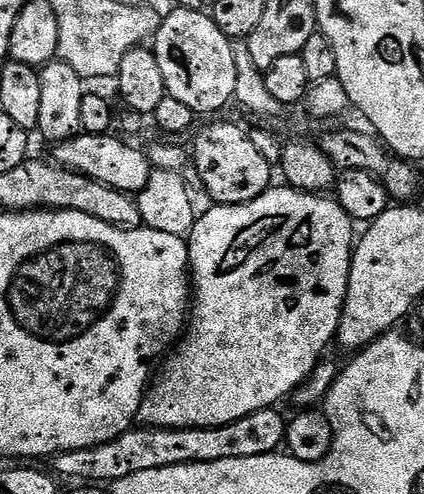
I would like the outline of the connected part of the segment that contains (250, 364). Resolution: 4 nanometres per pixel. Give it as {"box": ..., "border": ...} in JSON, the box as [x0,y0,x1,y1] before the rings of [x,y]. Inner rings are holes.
{"box":[140,187,355,429],"border":[[[271,187],[259,199],[251,199],[251,203],[242,205],[214,205],[205,217],[195,221],[193,229],[187,236],[189,247],[189,267],[191,270],[191,324],[184,330],[179,344],[164,358],[165,366],[161,374],[156,374],[150,384],[145,398],[141,401],[140,420],[146,426],[155,429],[206,429],[216,425],[235,423],[235,419],[243,419],[243,415],[251,415],[260,409],[276,406],[290,396],[294,389],[304,386],[305,380],[316,367],[321,353],[330,344],[334,344],[341,318],[341,308],[347,295],[347,283],[351,271],[353,246],[355,244],[355,223],[343,211],[336,196],[325,193],[305,193],[301,189],[288,187]]]}

